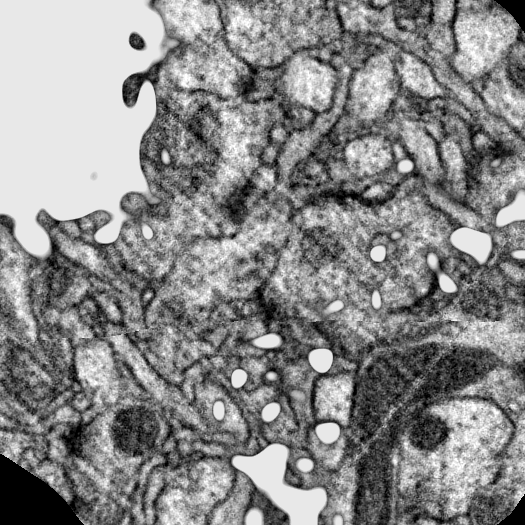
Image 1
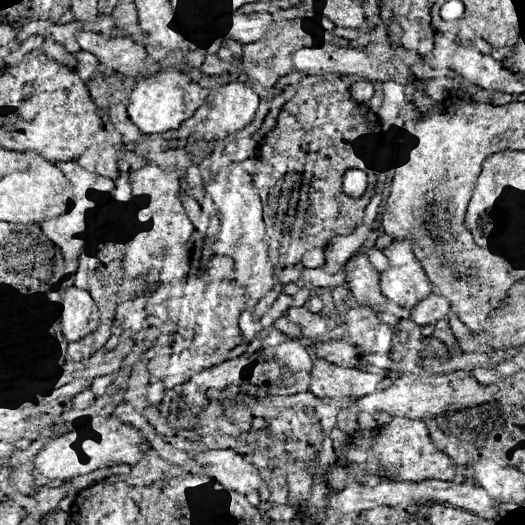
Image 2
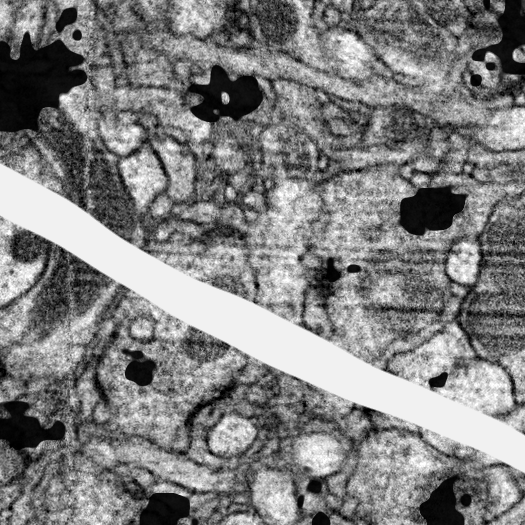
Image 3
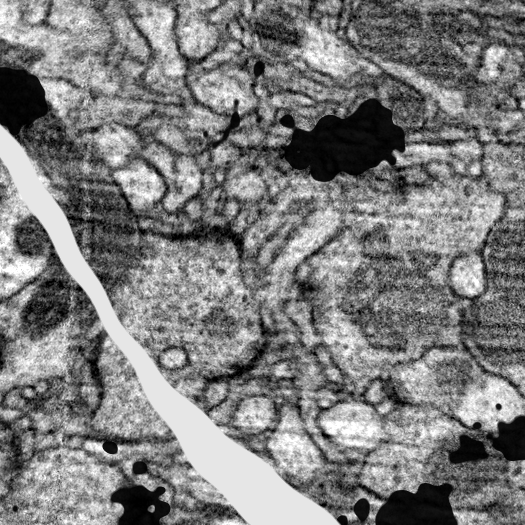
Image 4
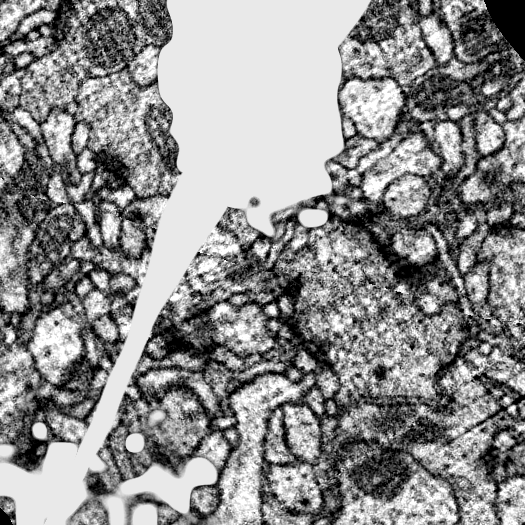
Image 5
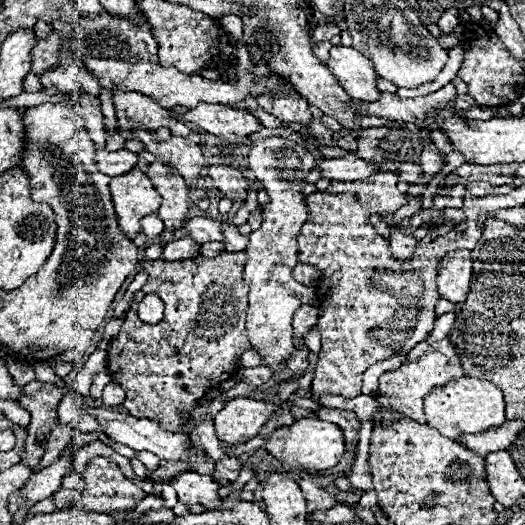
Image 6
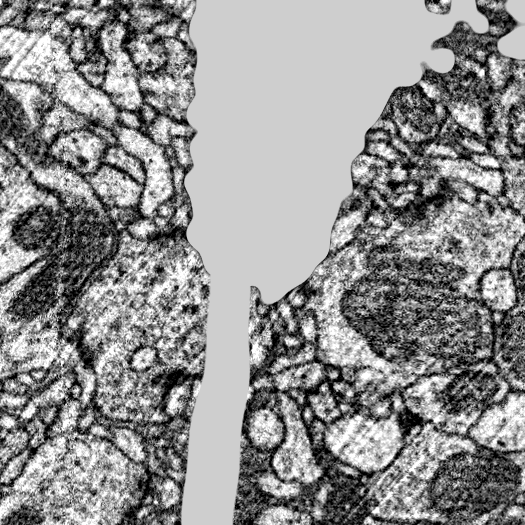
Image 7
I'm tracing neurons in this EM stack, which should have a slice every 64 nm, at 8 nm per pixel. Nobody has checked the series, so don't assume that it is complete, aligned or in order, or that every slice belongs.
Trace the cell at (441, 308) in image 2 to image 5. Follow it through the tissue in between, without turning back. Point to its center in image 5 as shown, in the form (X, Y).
(295, 488)

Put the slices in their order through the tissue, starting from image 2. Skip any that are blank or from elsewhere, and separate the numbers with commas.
2, 6, 3, 1, 4, 7, 5

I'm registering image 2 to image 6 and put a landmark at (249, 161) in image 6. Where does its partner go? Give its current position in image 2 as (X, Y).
(308, 354)

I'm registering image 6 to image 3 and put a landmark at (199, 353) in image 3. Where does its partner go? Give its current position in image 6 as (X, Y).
(209, 333)

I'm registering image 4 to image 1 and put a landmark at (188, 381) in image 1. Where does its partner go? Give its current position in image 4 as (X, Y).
(267, 104)

